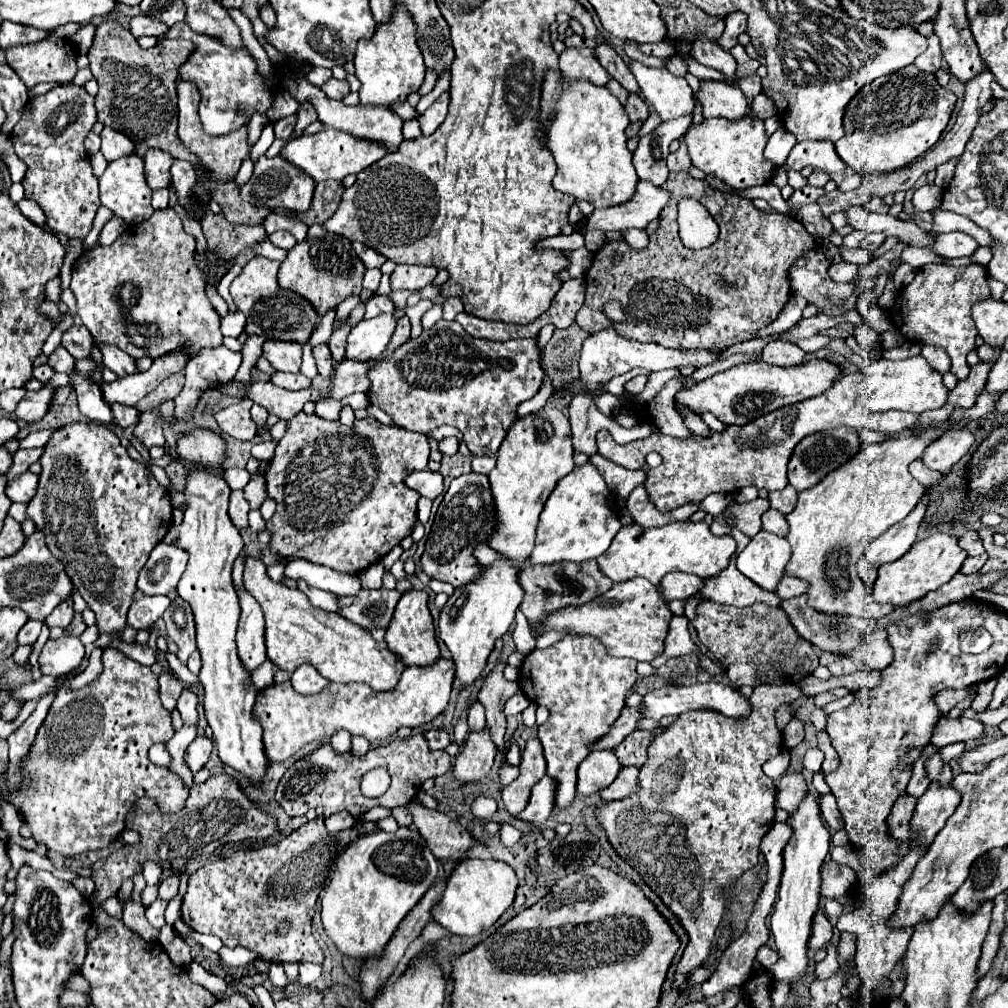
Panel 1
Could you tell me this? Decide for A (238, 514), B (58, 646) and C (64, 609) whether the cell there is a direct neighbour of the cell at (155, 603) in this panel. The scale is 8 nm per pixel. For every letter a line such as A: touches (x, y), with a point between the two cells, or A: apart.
A: apart
B: apart
C: apart

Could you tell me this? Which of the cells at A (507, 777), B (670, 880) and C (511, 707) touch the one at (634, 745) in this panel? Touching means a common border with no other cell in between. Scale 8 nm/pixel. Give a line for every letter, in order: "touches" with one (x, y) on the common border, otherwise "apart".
A: apart
B: touches (647, 751)
C: apart

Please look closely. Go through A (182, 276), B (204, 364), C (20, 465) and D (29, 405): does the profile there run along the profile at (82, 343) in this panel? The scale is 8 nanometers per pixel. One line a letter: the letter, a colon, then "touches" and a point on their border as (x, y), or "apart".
A: touches (89, 333)
B: apart
C: apart
D: apart

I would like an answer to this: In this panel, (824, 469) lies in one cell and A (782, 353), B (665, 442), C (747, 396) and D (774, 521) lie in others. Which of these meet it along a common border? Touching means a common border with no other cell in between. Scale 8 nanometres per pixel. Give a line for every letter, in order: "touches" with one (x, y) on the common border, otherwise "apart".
A: apart
B: touches (807, 436)
C: apart
D: apart

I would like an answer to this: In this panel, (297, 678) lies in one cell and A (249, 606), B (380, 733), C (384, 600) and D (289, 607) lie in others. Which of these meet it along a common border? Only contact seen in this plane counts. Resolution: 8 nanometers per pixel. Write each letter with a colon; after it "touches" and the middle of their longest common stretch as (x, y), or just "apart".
A: apart
B: touches (306, 694)
C: apart
D: touches (312, 666)

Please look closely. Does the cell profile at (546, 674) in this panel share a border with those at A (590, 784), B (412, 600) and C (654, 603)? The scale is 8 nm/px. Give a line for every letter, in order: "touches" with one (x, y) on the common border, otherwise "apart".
A: touches (577, 771)
B: apart
C: touches (601, 646)

